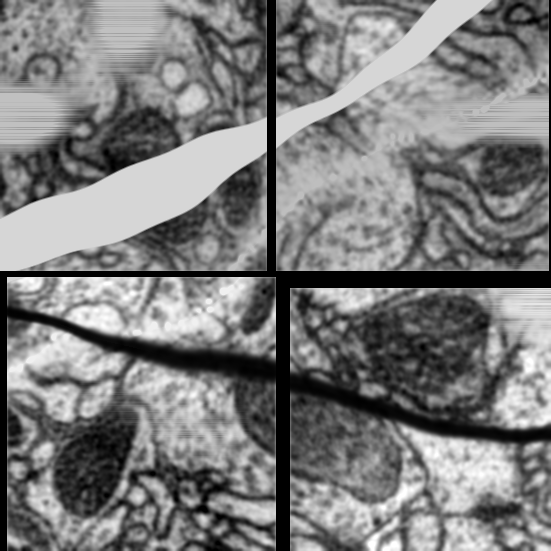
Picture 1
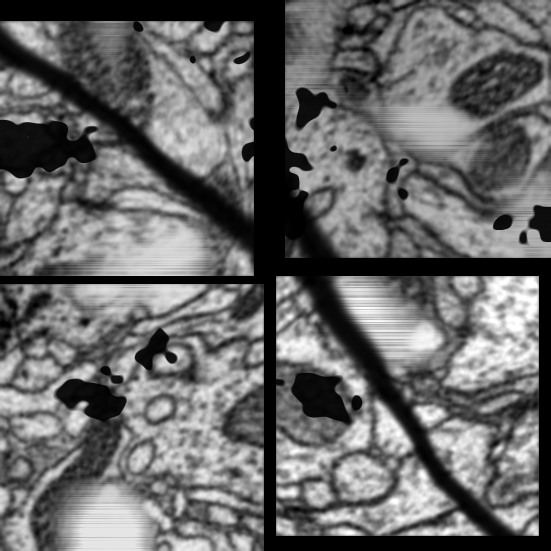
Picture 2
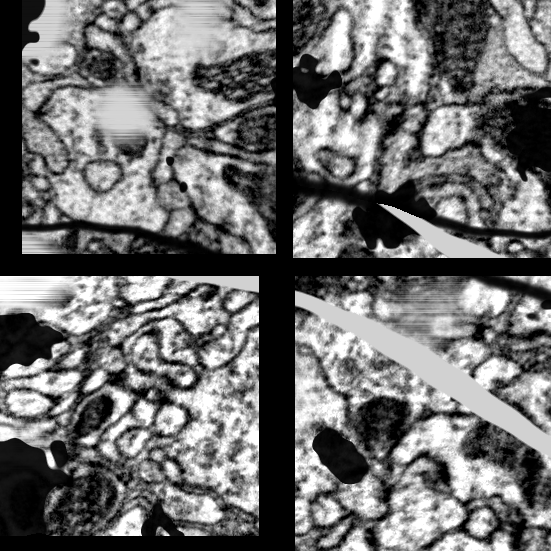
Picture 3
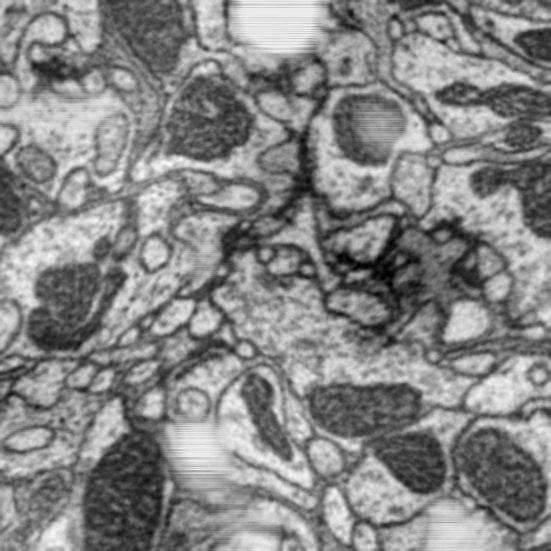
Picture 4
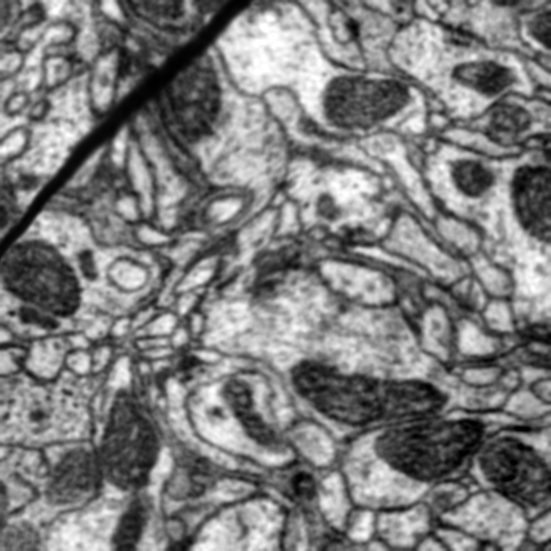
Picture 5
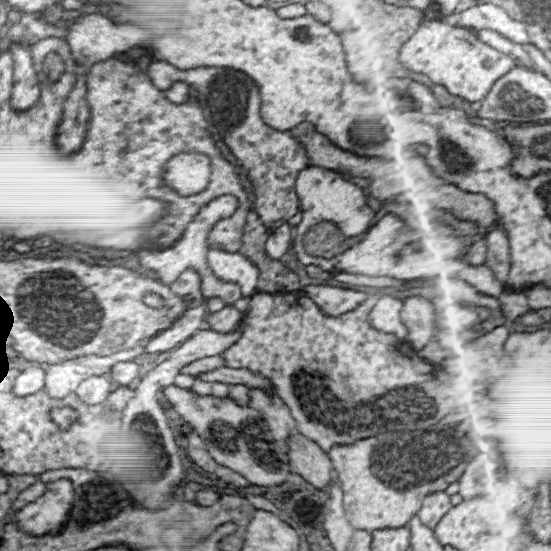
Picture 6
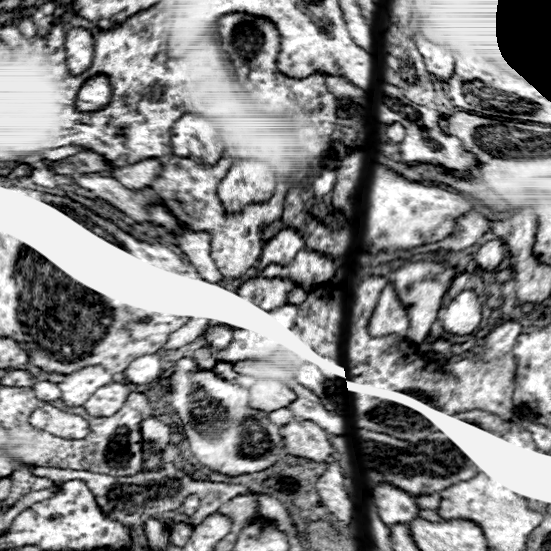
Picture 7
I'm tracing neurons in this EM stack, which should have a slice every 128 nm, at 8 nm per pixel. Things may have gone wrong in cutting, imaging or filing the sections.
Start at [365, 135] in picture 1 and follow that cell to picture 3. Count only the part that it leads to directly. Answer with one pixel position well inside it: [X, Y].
[170, 49]

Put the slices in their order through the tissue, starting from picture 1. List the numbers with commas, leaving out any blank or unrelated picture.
1, 2, 3, 4, 5, 6, 7

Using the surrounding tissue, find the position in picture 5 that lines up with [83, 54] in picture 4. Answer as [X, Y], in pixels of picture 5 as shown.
[99, 59]

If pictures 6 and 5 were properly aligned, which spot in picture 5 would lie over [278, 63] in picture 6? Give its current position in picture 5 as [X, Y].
[248, 25]

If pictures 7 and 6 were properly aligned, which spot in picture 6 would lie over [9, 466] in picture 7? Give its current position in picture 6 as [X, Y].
[0, 462]

